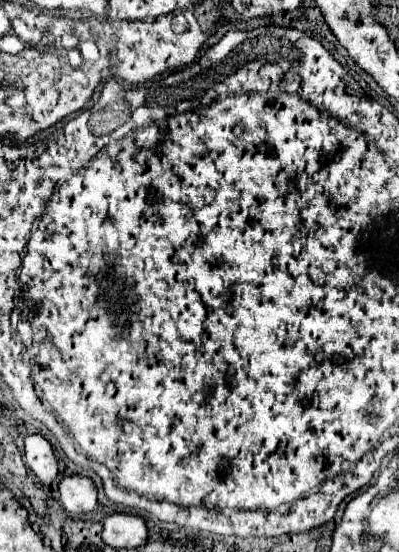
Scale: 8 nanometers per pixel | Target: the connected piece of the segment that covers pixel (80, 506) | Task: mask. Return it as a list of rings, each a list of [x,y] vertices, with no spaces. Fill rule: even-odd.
[[[65,476],[59,484],[63,508],[71,516],[81,516],[87,512],[95,512],[99,508],[97,502],[97,486],[87,476]]]

